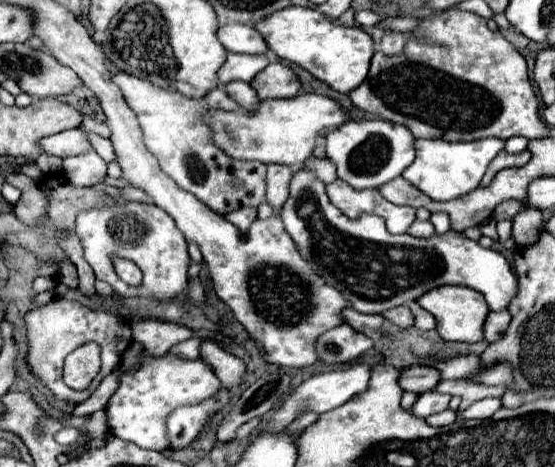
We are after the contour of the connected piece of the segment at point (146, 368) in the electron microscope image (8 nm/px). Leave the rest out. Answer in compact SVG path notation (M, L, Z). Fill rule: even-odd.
M143 351L139 357L139 367L131 373L121 373L119 377L119 387L105 407L107 427L115 437L123 441L131 441L143 449L163 451L171 447L165 427L167 417L181 405L203 403L219 389L221 381L201 359L181 359L171 351L161 357L153 357Z

